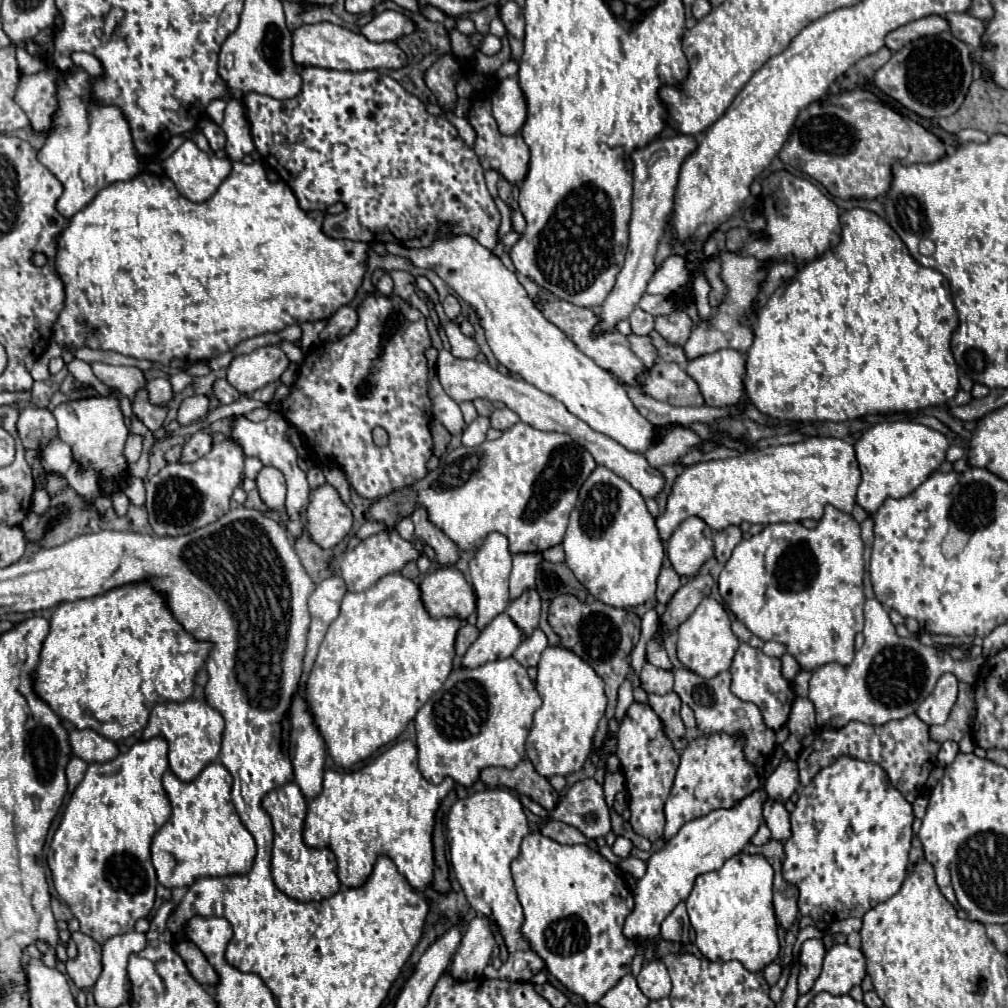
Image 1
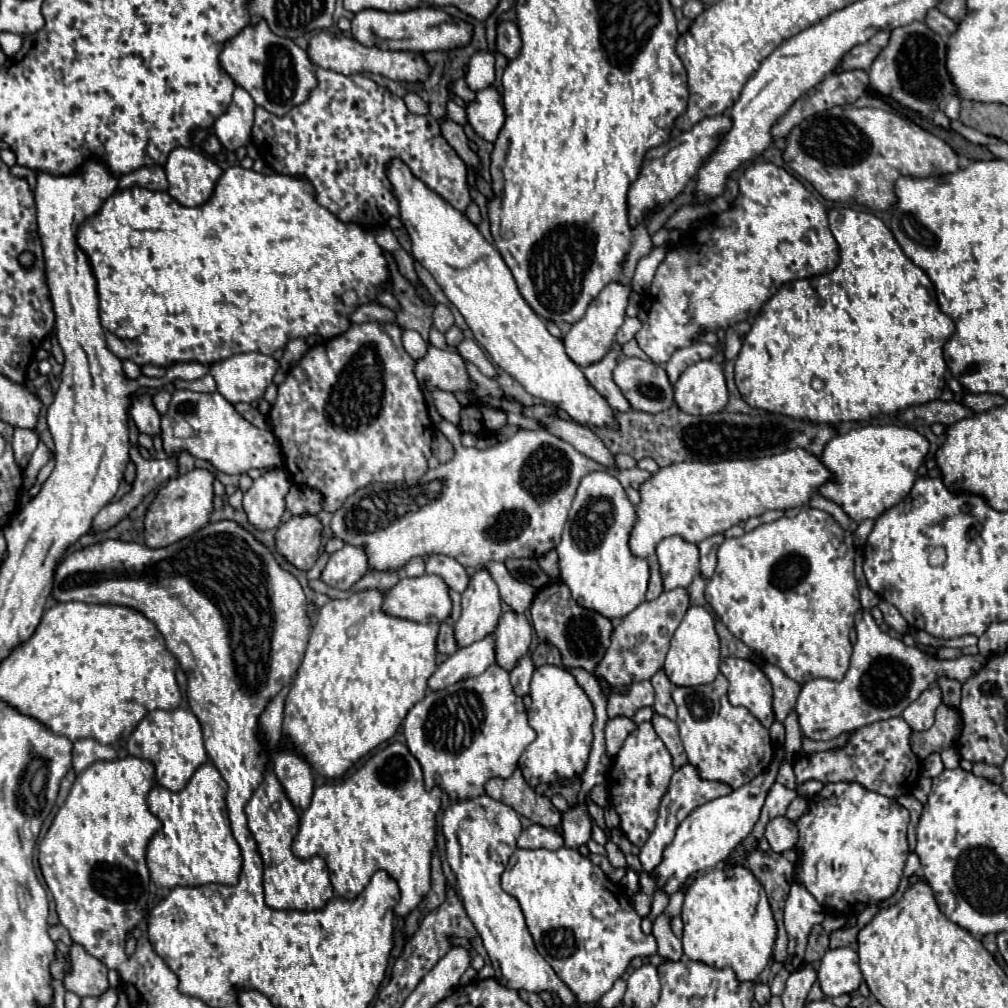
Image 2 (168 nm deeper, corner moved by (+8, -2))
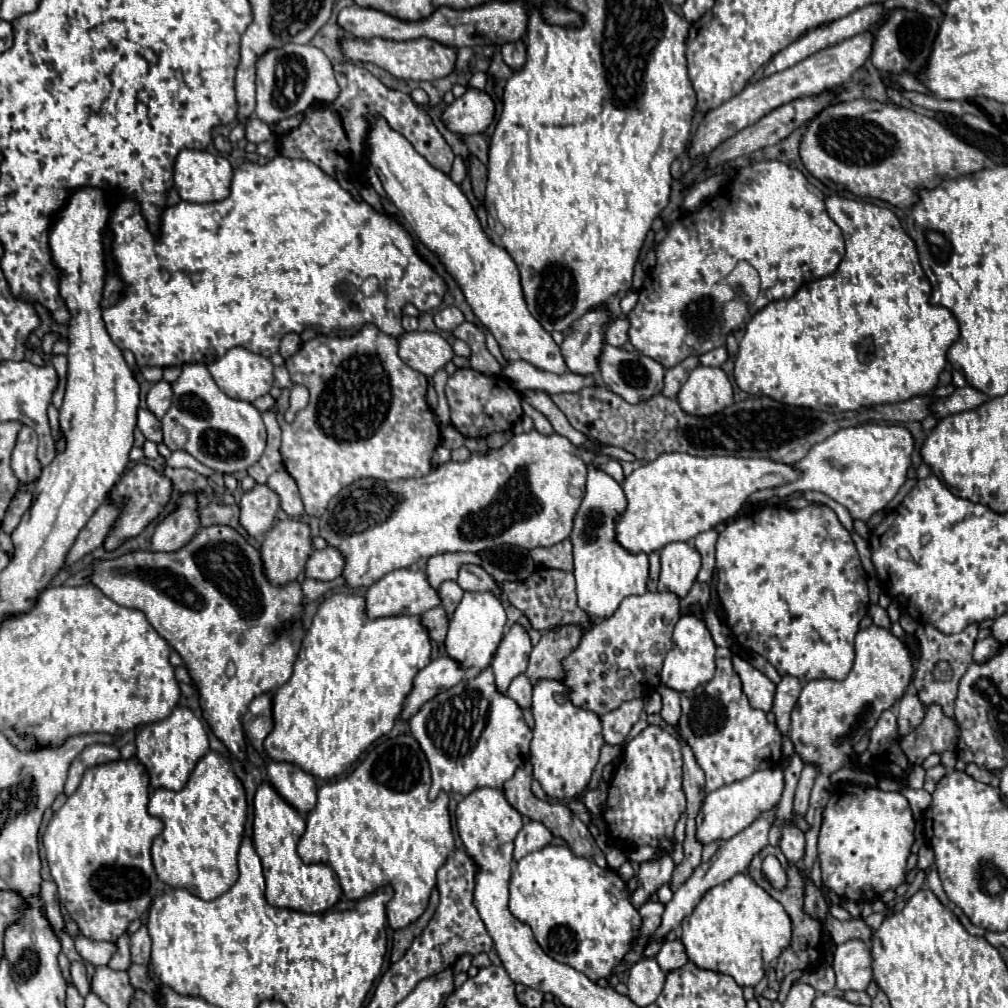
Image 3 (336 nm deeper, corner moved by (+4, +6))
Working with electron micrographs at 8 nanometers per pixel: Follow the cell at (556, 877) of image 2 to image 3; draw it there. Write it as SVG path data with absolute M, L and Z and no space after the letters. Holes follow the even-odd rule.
M547 845L515 863L509 883L509 911L533 929L535 941L551 959L585 973L591 981L611 975L613 967L631 949L631 939L641 929L641 915L631 905L623 879L611 869L601 869L593 861L575 857L565 845Z

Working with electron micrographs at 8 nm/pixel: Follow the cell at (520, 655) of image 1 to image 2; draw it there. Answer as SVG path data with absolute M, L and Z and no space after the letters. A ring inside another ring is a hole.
M529 653L523 655L523 657L517 661L517 665L511 669L511 673L509 673L509 675L511 675L511 685L513 685L513 689L515 689L517 695L523 697L523 695L529 693L529 683L531 683L533 669L535 669L535 665L533 665Z

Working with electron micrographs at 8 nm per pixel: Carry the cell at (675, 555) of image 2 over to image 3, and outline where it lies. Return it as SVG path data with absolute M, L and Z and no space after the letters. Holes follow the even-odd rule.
M669 543L661 549L661 575L657 591L675 593L683 599L701 569L701 555L689 543Z

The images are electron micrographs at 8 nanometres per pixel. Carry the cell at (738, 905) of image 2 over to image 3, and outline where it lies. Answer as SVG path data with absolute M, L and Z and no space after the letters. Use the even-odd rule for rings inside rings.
M745 873L709 889L681 927L689 961L699 969L733 977L739 987L755 987L763 979L769 965L789 947L793 931L783 905Z

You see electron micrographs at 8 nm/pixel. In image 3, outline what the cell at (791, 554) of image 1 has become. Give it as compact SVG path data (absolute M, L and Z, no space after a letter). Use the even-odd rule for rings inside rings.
M765 505L765 507L757 509L753 515L731 519L727 523L725 531L721 531L719 539L717 539L717 595L719 595L725 615L727 615L727 627L735 633L735 639L739 641L739 645L763 655L779 671L781 677L793 675L801 683L809 683L811 679L845 679L847 673L851 671L853 657L855 657L853 639L855 639L855 635L859 631L859 623L867 615L867 607L869 607L867 577L861 567L861 561L851 535L847 533L847 529L841 525L837 515L829 507L807 505L805 509L793 511L783 505Z

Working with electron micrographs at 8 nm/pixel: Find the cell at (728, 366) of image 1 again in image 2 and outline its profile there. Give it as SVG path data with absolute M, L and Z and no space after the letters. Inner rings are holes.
M713 359L687 367L675 383L675 403L691 415L711 415L727 405L723 367Z

